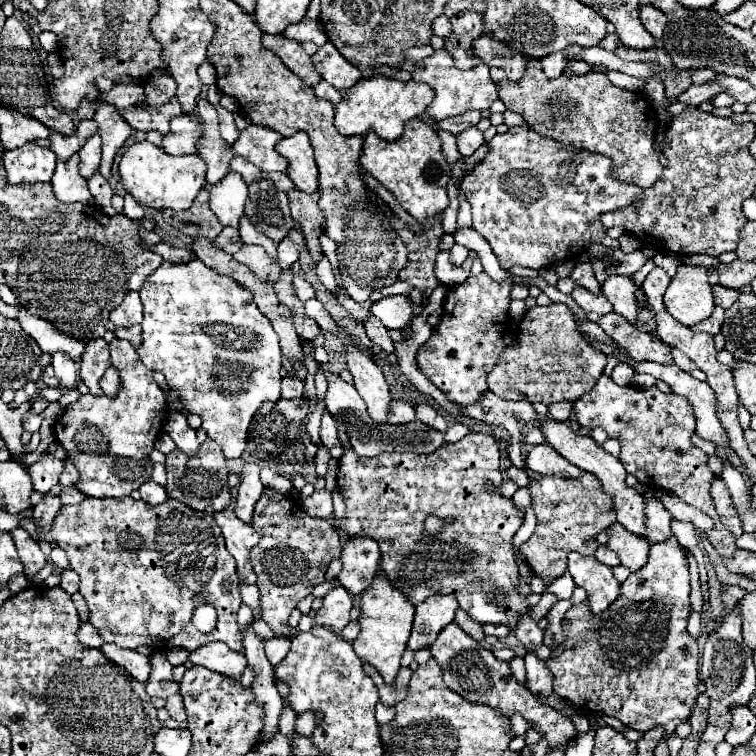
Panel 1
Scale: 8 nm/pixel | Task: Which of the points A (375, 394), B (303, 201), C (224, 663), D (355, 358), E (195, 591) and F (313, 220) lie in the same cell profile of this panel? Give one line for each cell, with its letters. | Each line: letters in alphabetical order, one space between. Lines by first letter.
A D
B F
C
E

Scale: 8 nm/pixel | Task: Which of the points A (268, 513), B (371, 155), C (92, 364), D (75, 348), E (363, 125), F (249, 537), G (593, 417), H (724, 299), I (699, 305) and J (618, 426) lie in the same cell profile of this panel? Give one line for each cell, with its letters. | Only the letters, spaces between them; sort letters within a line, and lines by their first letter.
A
B
C
D
E
F
G J
H
I

